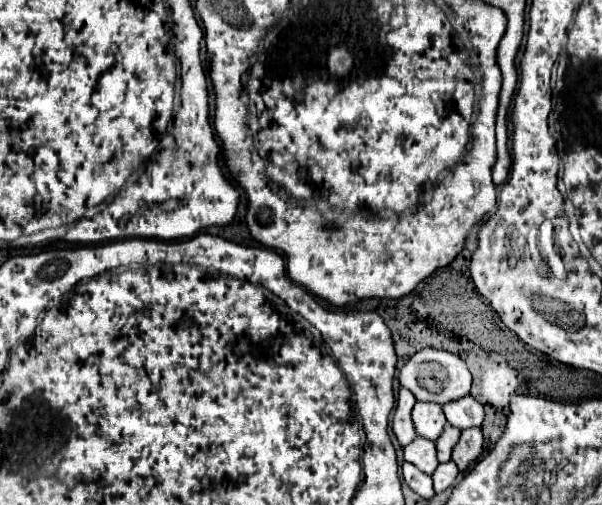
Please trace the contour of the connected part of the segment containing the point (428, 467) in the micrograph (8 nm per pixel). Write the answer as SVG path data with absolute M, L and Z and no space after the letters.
M415 437L415 441L411 441L409 445L403 447L403 459L413 463L427 475L433 473L435 467L439 465L439 461L435 457L435 443L429 439L423 439L423 437Z

